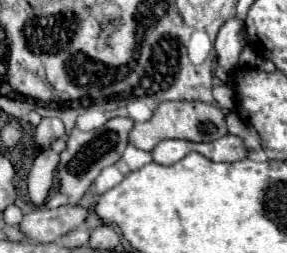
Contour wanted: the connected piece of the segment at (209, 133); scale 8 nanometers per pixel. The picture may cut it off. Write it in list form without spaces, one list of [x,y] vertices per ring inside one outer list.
[[[163,102],[153,112],[151,120],[133,126],[133,130],[129,132],[129,144],[151,152],[161,140],[167,140],[167,138],[181,138],[191,142],[213,142],[225,134],[227,134],[225,114],[217,106],[205,104],[205,102]]]

